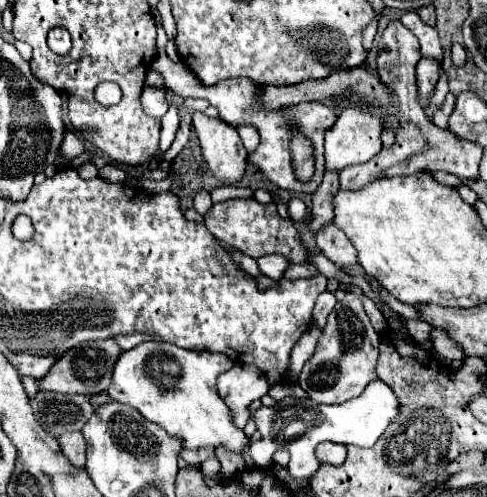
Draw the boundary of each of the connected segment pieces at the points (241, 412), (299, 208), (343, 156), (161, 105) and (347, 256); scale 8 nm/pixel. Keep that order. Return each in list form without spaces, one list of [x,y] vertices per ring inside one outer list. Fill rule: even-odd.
[[[234,365],[218,375],[218,395],[232,411],[232,421],[240,429],[250,419],[250,403],[262,399],[268,389],[270,383],[256,365]]]
[[[292,199],[292,201],[288,203],[288,211],[290,211],[290,217],[292,217],[294,221],[304,223],[304,221],[310,219],[310,215],[308,215],[308,207],[306,207],[300,199]]]
[[[358,105],[344,107],[336,125],[326,133],[326,169],[342,171],[348,165],[370,161],[382,149],[382,141],[380,141],[382,127],[384,127],[384,119],[378,119],[370,111]]]
[[[146,85],[142,93],[142,107],[144,113],[152,119],[162,119],[164,113],[168,111],[168,99],[166,99],[166,89],[164,87],[154,87]]]
[[[328,223],[316,237],[316,243],[320,251],[338,267],[352,267],[358,263],[356,259],[356,249],[352,243],[346,239],[346,235],[336,229],[334,223]]]

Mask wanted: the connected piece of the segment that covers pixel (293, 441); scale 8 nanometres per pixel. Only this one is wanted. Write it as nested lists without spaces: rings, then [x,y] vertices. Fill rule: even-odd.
[[[372,381],[362,395],[356,399],[344,401],[340,405],[316,405],[308,403],[304,409],[298,405],[282,407],[280,403],[274,407],[260,407],[254,411],[254,423],[262,435],[260,441],[250,445],[250,457],[256,467],[272,465],[272,455],[278,449],[290,451],[290,475],[296,479],[310,479],[318,469],[320,463],[314,457],[314,449],[318,443],[332,441],[342,445],[356,445],[356,447],[372,447],[376,439],[386,431],[388,423],[396,419],[400,413],[400,403],[392,389],[382,381]]]

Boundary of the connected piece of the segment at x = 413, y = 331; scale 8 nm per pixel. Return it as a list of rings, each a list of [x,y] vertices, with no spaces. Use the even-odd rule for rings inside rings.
[[[408,319],[408,327],[406,327],[406,329],[410,331],[410,335],[412,335],[418,343],[430,339],[430,331],[432,331],[430,325],[426,327],[424,321],[418,321],[418,319]]]

